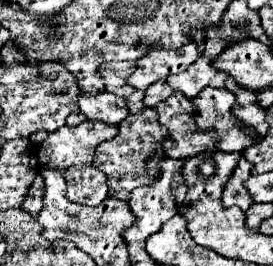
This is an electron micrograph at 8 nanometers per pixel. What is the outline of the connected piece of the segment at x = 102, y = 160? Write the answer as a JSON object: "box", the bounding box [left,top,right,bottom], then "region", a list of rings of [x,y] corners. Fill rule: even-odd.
{"box":[94,107,168,201],"region":[[[150,107],[138,115],[128,115],[118,127],[118,137],[96,149],[94,165],[108,177],[108,197],[128,201],[132,189],[152,185],[152,181],[160,177],[160,161],[166,157],[162,143],[168,139],[168,131],[158,123],[156,109]]]}

